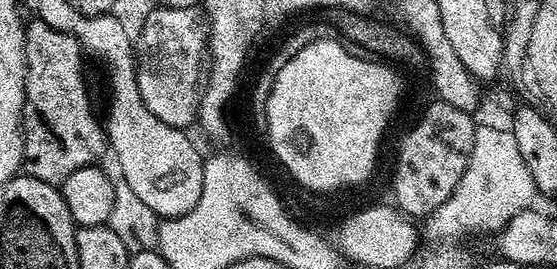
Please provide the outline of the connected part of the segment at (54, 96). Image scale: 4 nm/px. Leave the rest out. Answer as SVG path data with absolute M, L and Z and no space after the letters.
M32 18L25 27L27 78L23 84L27 102L23 104L23 165L26 174L61 185L69 173L100 162L109 147L104 124L91 108L87 79L83 76L85 52L69 32L61 32Z

